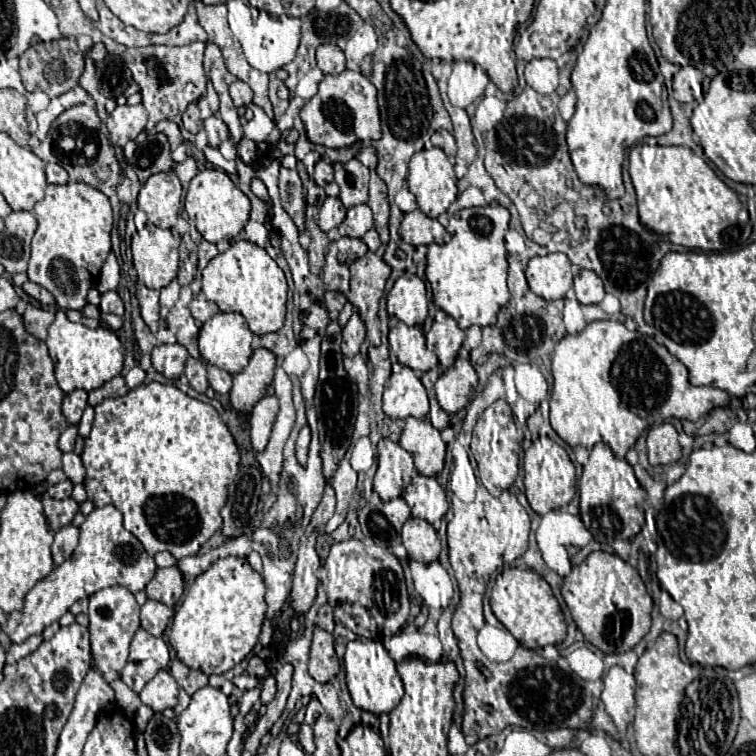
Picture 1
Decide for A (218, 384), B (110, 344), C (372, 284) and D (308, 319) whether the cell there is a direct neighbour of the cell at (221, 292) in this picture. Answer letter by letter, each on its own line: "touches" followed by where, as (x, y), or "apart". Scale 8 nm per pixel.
A: apart
B: apart
C: apart
D: apart

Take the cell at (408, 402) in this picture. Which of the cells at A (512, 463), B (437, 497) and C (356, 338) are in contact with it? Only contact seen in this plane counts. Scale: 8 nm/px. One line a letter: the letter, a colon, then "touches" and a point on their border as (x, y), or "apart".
A: apart
B: apart
C: apart

